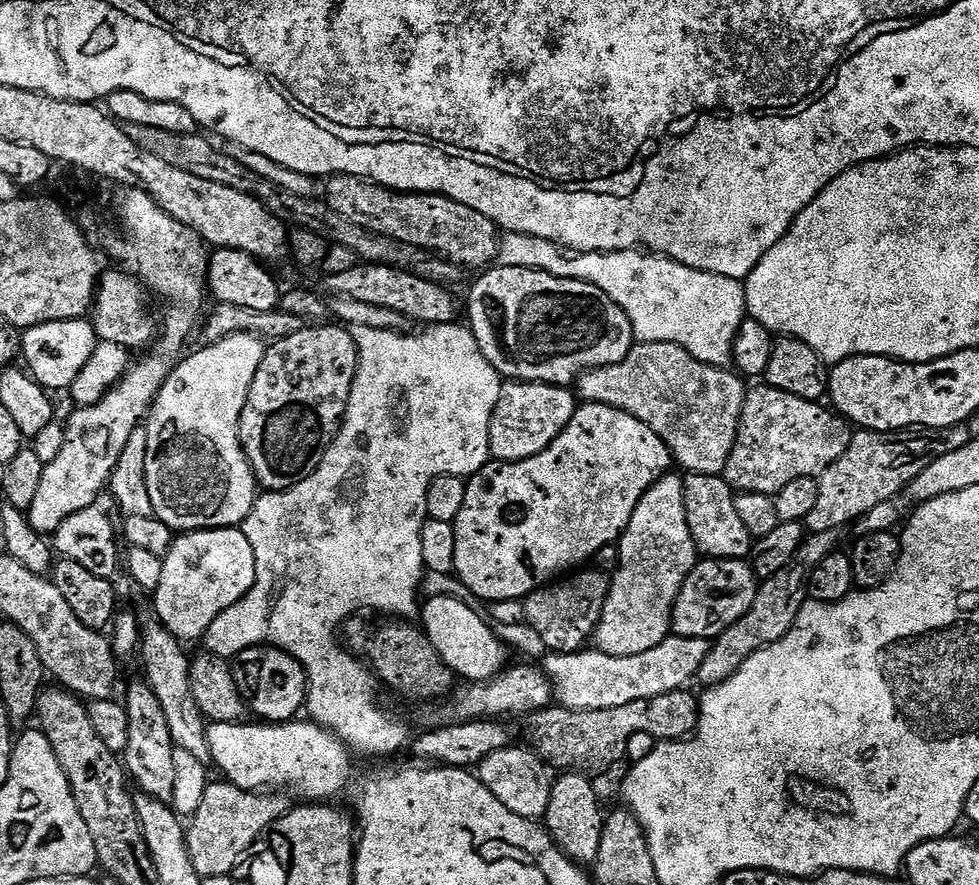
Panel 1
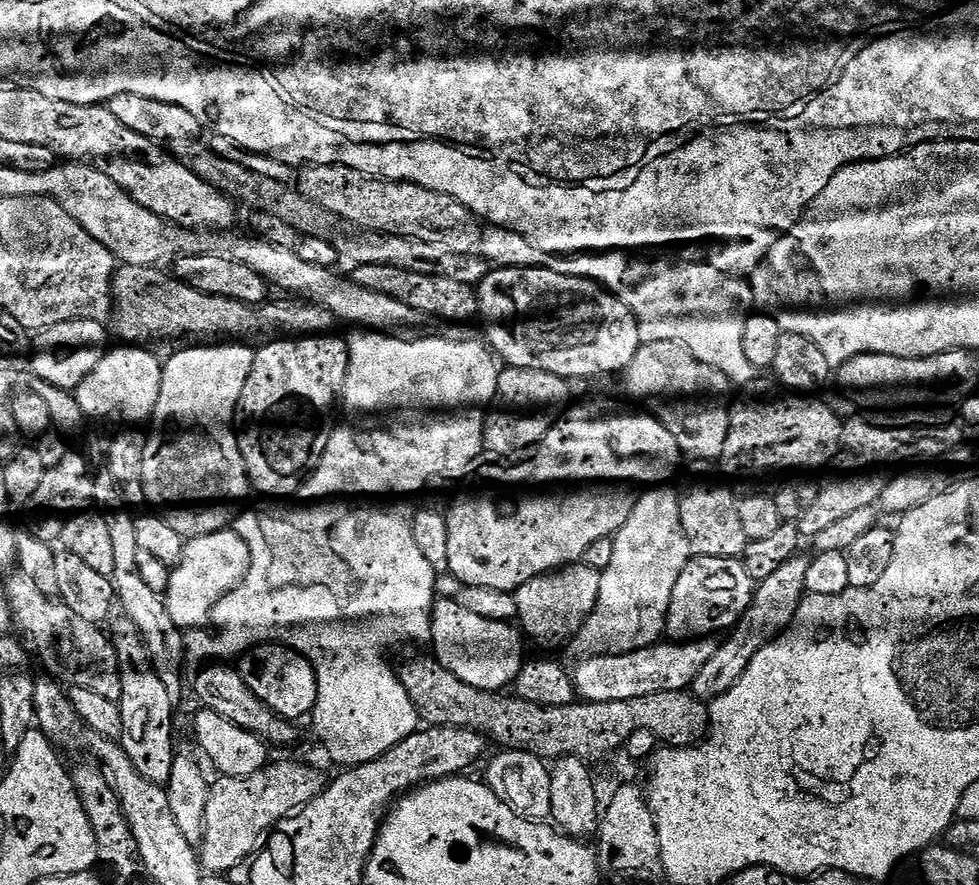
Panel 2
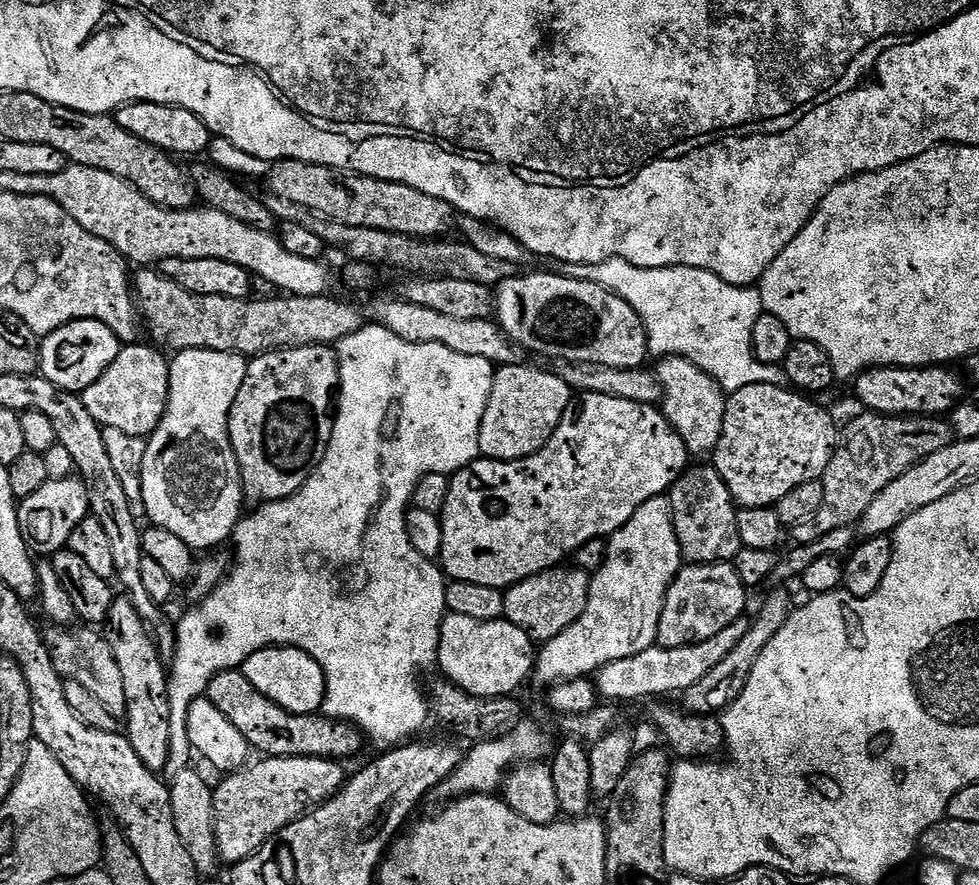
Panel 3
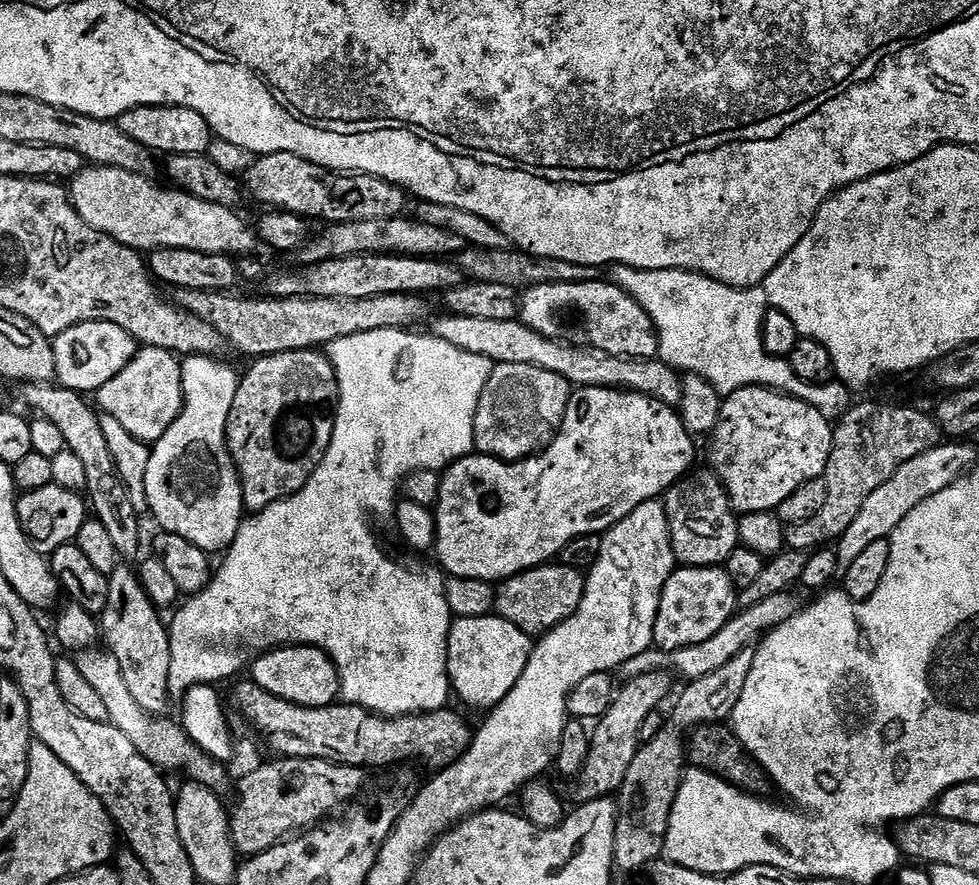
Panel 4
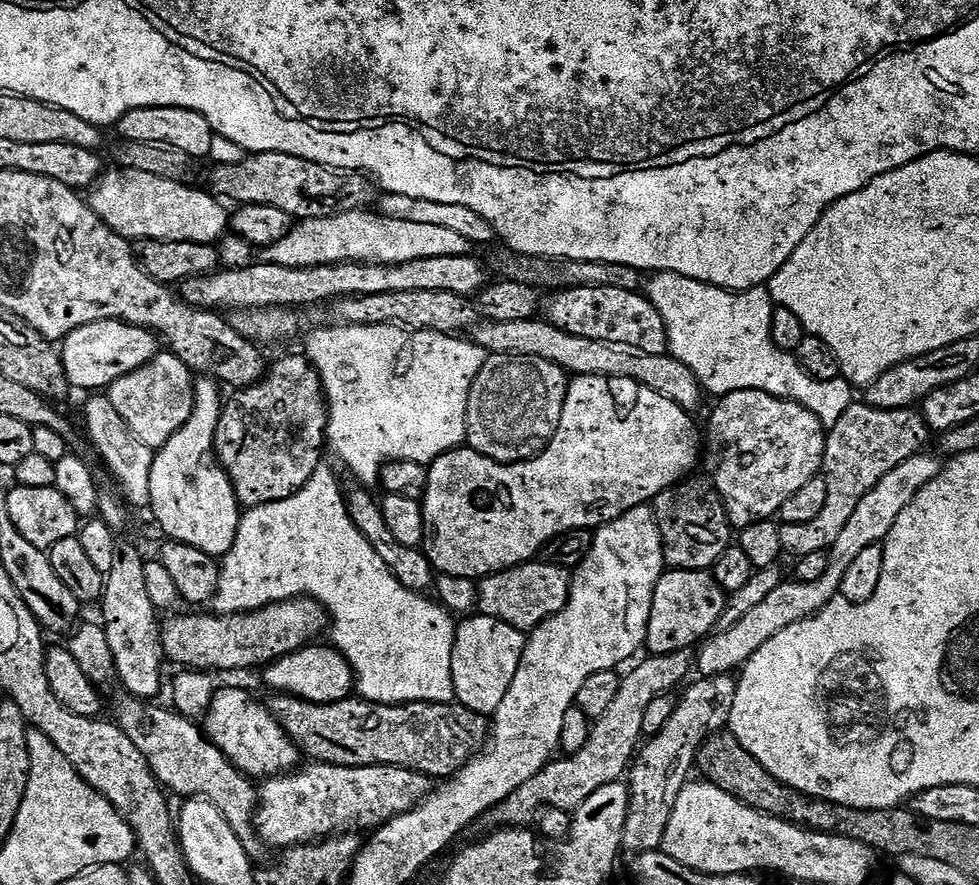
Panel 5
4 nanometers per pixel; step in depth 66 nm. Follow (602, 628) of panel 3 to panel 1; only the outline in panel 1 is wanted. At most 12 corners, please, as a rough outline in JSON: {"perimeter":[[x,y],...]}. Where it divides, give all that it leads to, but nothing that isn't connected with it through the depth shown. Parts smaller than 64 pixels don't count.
{"perimeter":[[665,475],[620,537],[594,633],[654,650],[698,563],[685,477]]}

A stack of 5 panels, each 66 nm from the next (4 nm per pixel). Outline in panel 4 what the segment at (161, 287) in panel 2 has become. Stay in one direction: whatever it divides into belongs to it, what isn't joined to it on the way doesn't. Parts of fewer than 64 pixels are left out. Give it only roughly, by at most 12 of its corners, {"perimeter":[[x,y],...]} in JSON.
{"perimeter":[[421,297],[242,300],[175,303],[251,358],[412,330]]}

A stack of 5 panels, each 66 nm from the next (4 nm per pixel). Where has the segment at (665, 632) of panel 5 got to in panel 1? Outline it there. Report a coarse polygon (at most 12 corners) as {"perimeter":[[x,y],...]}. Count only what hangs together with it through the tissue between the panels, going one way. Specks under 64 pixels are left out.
{"perimeter":[[704,558],[672,611],[671,635],[711,642],[750,610],[744,560]]}

